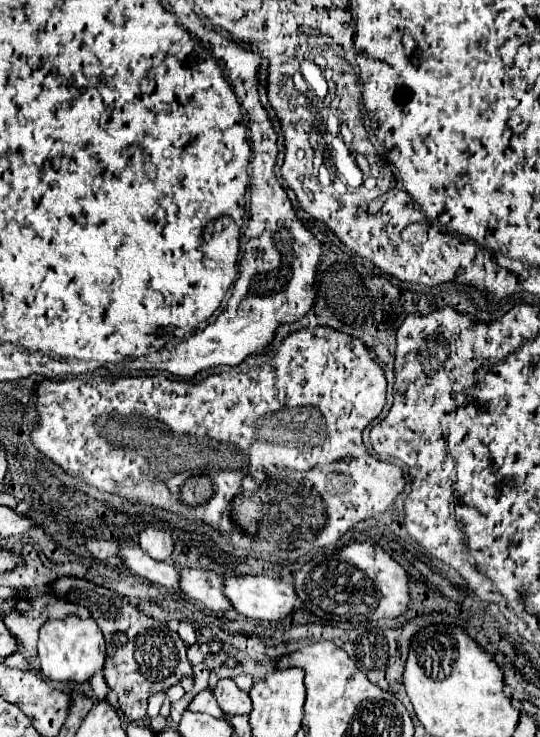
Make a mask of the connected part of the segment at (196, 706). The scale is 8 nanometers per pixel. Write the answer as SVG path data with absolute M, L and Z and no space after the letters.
M203 689L201 693L197 693L197 695L193 697L193 701L189 703L187 709L199 711L199 713L207 713L207 715L213 715L213 717L217 717L217 719L223 719L223 717L225 717L223 711L221 711L219 705L217 705L213 693L211 693L209 689Z

